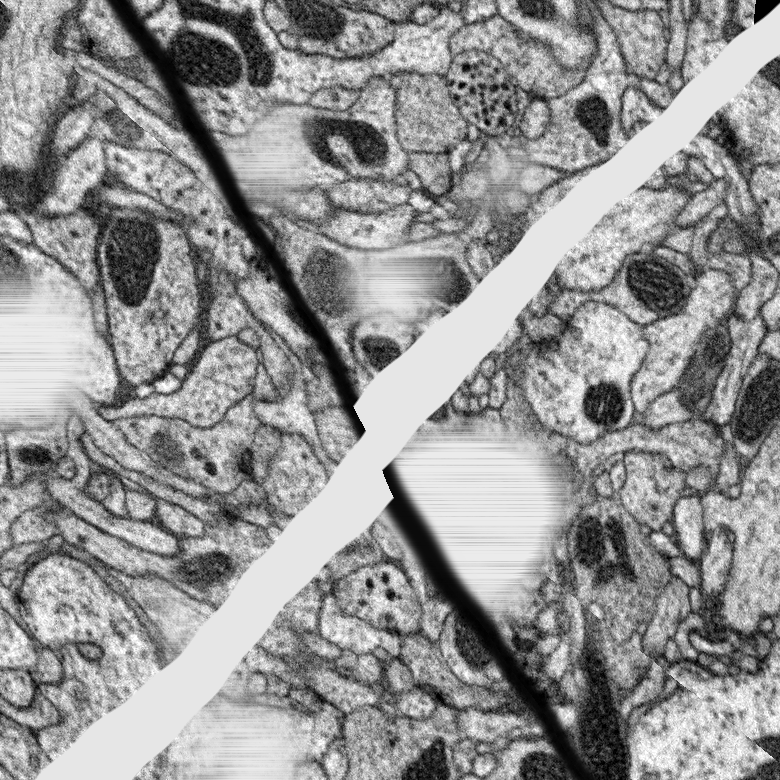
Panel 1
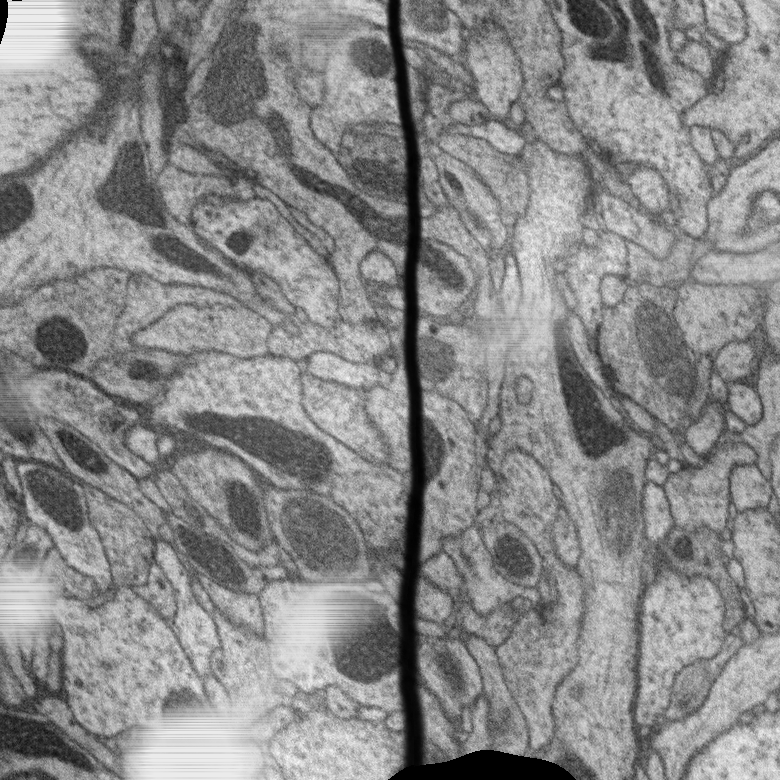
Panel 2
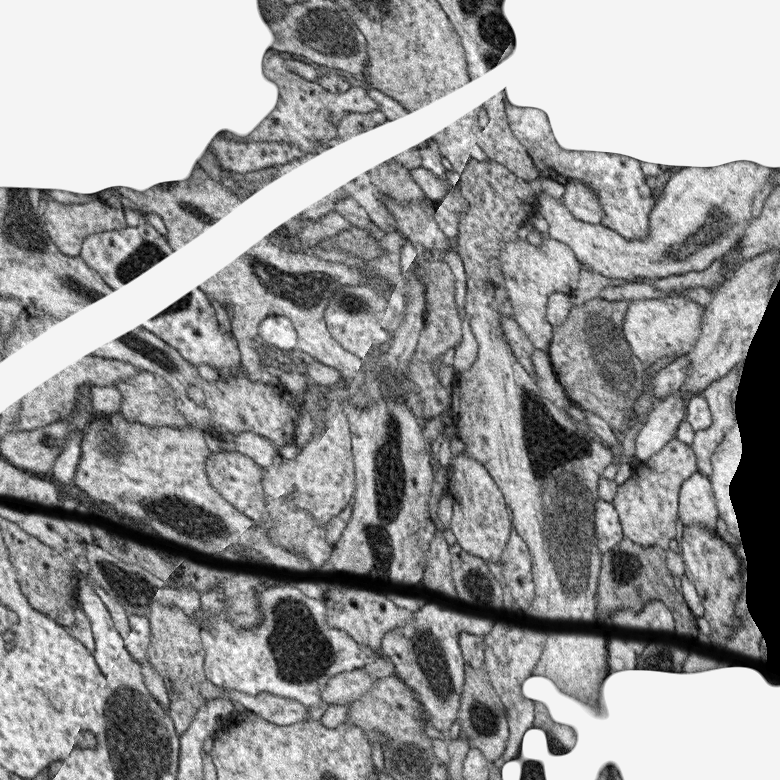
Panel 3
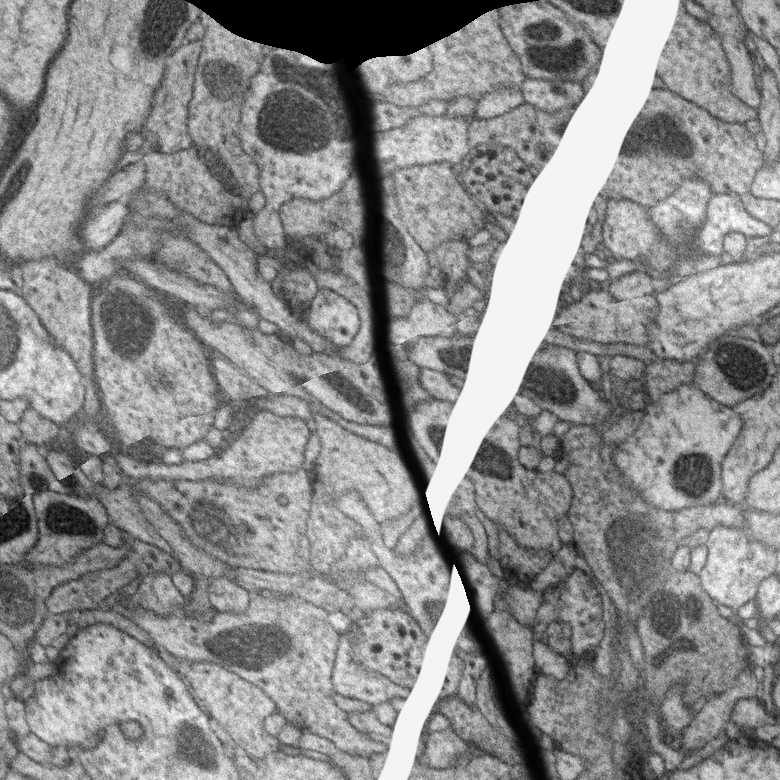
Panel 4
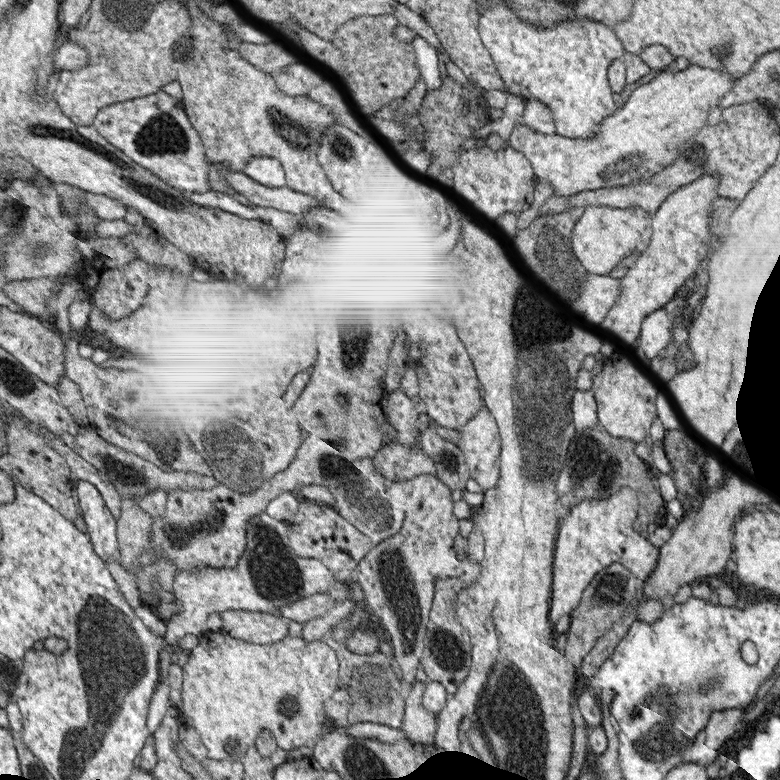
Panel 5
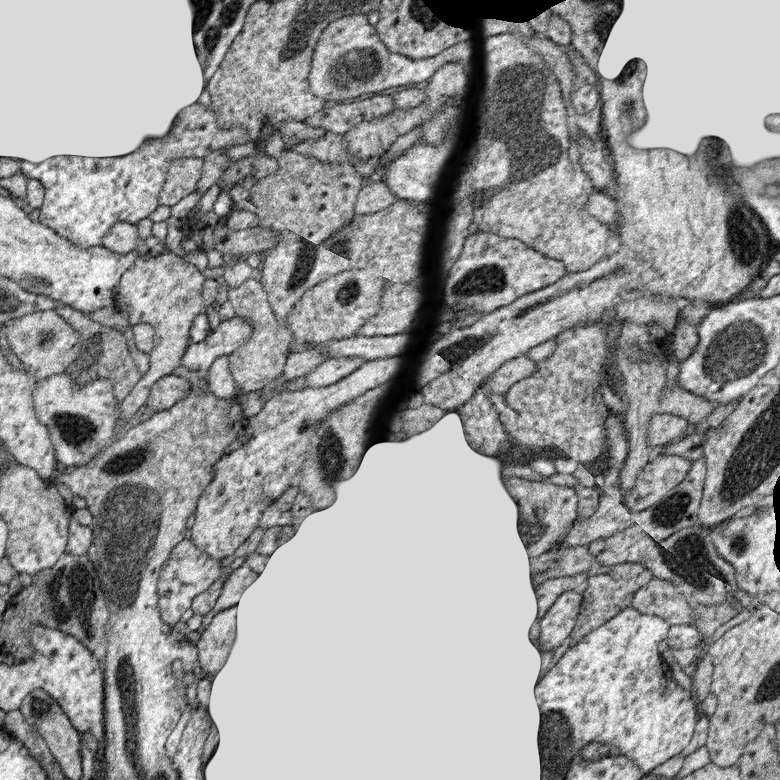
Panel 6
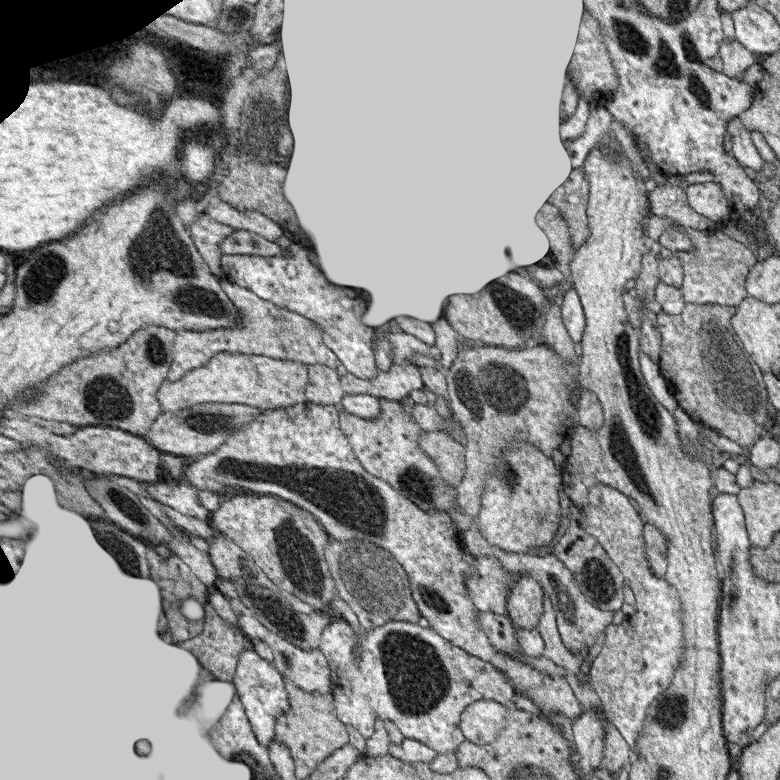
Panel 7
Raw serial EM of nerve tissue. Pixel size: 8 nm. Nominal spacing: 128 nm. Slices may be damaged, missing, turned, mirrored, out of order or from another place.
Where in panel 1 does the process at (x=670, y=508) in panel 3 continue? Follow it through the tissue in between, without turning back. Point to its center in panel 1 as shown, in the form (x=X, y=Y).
(x=650, y=490)

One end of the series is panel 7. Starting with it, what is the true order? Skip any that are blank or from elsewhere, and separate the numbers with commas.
7, 2, 3, 5, 6, 4, 1

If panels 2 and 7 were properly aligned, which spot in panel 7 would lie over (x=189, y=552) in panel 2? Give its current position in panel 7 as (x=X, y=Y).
(x=237, y=598)

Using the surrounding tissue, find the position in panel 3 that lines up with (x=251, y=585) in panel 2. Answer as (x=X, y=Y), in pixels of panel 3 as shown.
(x=202, y=593)

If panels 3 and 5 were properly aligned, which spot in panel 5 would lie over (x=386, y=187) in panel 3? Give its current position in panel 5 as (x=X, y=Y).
(x=376, y=66)

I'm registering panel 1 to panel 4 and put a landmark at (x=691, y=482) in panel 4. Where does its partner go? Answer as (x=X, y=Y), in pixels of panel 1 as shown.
(x=615, y=406)

